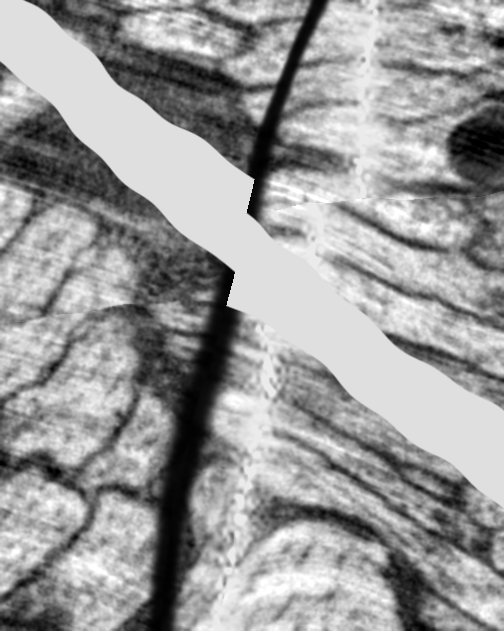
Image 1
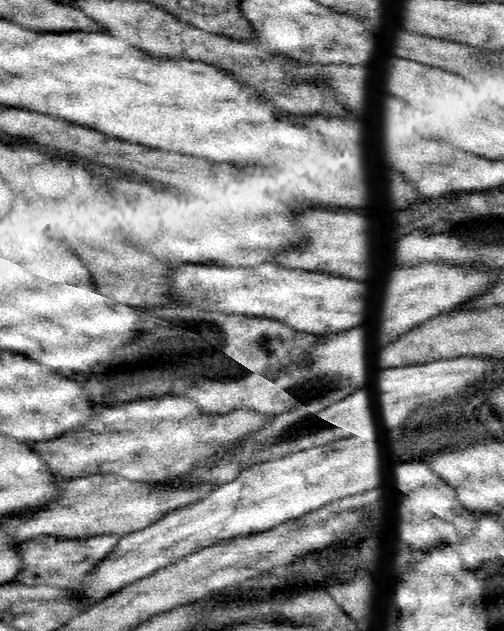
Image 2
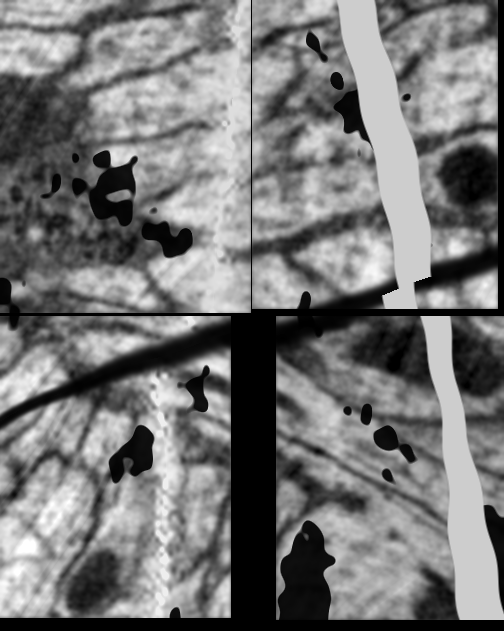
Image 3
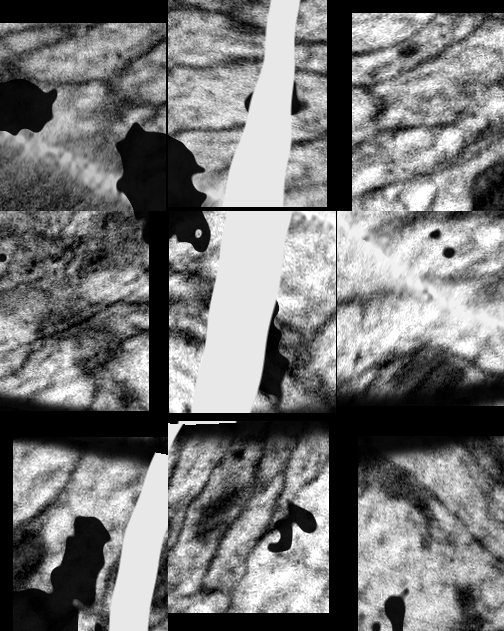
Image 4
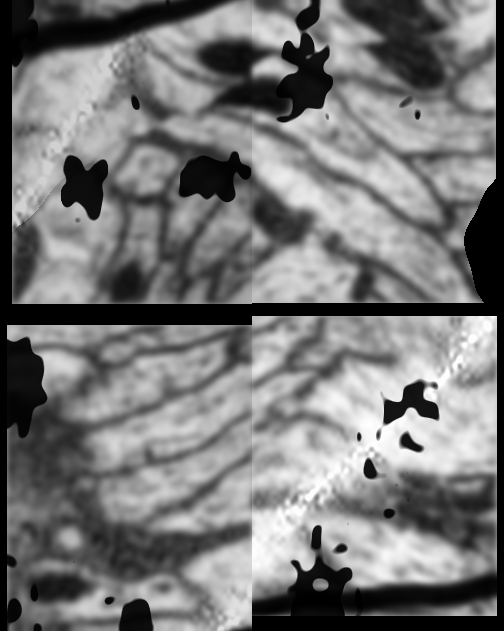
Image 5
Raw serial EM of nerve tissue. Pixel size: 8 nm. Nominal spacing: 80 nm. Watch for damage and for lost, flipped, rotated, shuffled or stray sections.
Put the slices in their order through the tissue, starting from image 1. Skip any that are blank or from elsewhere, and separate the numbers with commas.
1, 4, 3, 5, 2

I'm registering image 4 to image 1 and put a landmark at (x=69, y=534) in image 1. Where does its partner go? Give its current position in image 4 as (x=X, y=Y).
(x=76, y=467)

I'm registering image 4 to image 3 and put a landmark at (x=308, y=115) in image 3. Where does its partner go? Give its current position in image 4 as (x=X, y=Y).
(x=373, y=142)

